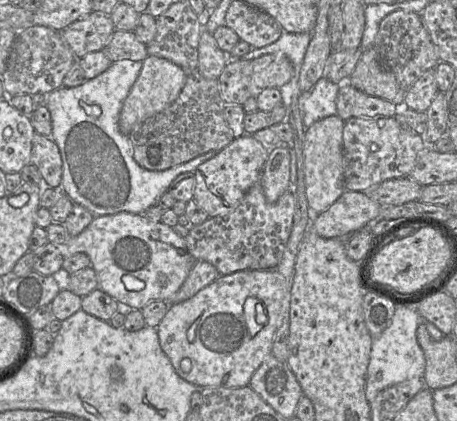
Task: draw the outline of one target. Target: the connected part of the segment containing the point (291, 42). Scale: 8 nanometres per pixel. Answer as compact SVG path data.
M283 31L280 38L272 44L260 48L253 48L240 57L253 60L265 54L282 53L288 57L294 67L294 75L298 75L305 53L311 40L311 33L290 33Z

